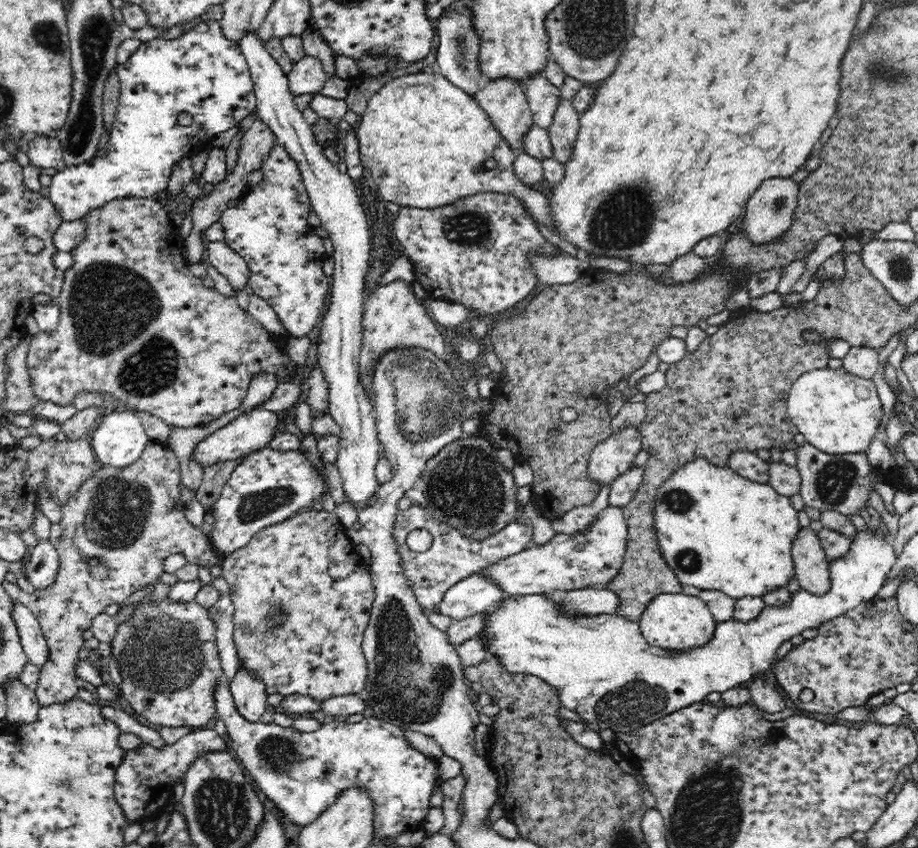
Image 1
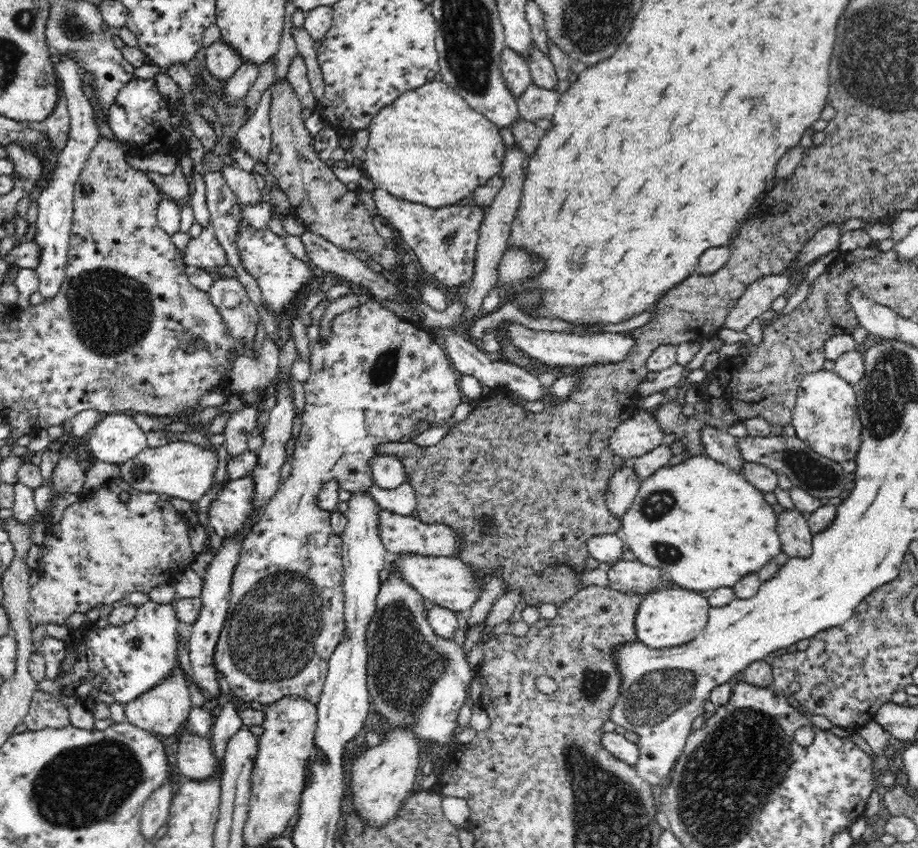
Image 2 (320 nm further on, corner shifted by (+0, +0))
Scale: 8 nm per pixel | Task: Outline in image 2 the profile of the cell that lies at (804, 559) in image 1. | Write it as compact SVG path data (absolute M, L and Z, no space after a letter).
M786 509L776 516L776 532L782 550L790 558L808 559L813 552L813 532L798 509Z

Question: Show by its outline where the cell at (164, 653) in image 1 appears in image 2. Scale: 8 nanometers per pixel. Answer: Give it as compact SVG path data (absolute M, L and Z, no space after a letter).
M182 668L176 669L171 677L149 691L142 694L138 700L124 705L126 720L142 730L170 739L186 722L192 708L190 692L182 675Z

